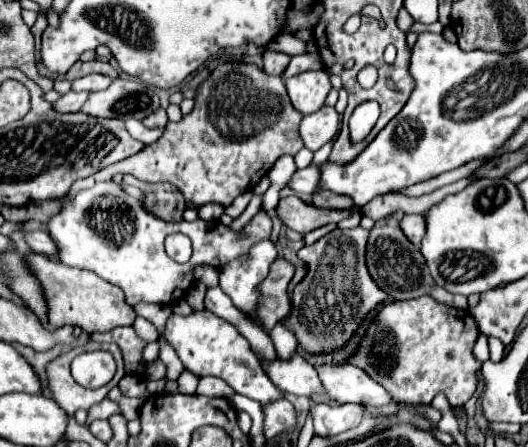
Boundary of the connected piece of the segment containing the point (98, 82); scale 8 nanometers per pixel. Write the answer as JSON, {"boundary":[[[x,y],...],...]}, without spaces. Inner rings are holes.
{"boundary":[[[91,74],[91,76],[83,76],[83,78],[79,78],[77,82],[73,82],[73,90],[75,90],[75,92],[81,92],[81,90],[95,92],[95,90],[105,90],[109,84],[111,84],[111,78],[109,78],[109,76]]]}

